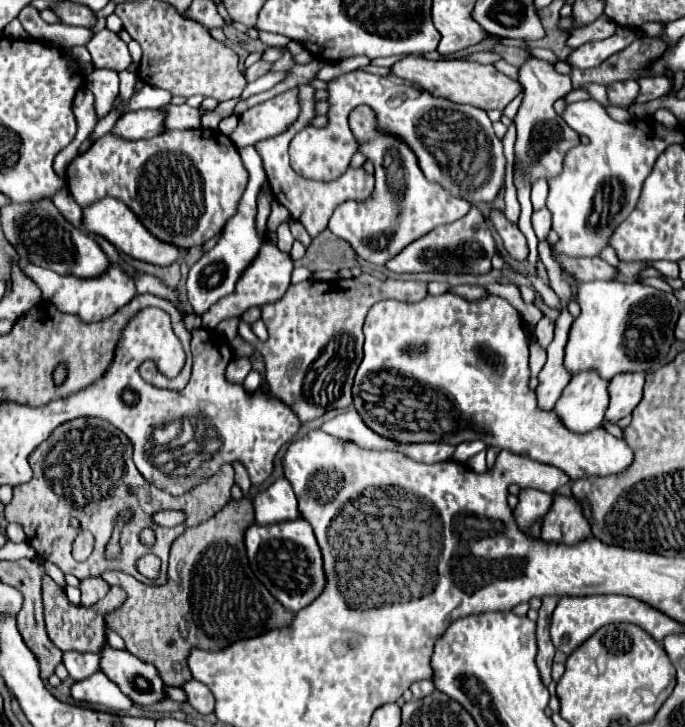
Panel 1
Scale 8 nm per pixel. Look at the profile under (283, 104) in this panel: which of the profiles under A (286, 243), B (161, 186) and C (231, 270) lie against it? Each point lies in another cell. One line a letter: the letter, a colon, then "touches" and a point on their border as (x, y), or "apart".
A: apart
B: touches (233, 143)
C: touches (246, 145)

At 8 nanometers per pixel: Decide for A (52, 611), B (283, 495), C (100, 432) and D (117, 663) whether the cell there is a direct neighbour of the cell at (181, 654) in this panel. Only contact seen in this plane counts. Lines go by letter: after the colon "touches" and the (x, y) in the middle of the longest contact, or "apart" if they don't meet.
A: touches (104, 596)
B: touches (254, 512)
C: touches (168, 557)
D: touches (150, 662)

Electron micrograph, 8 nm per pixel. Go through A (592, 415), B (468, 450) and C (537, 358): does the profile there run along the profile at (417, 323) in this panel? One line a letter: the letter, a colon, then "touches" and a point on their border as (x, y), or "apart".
A: touches (571, 429)
B: touches (471, 440)
C: touches (528, 361)

